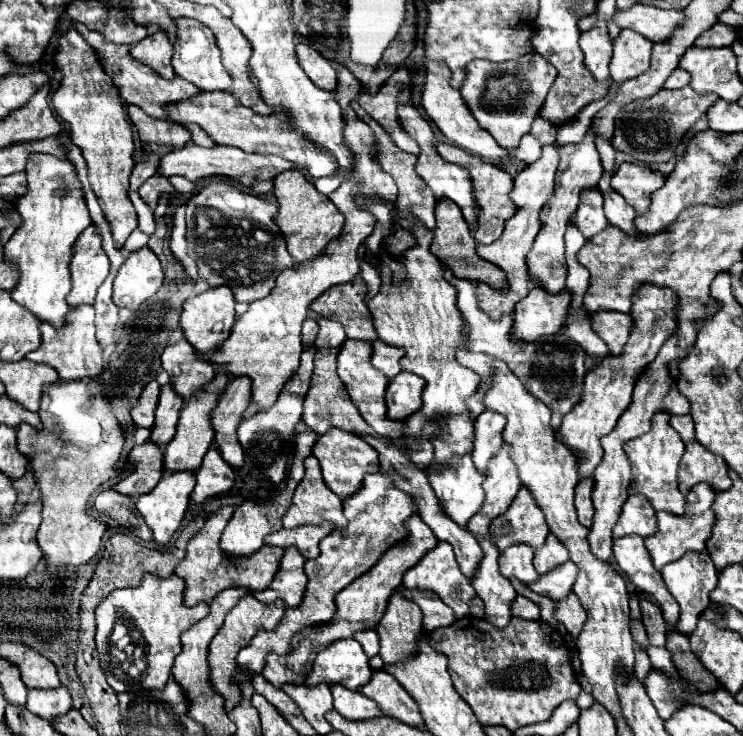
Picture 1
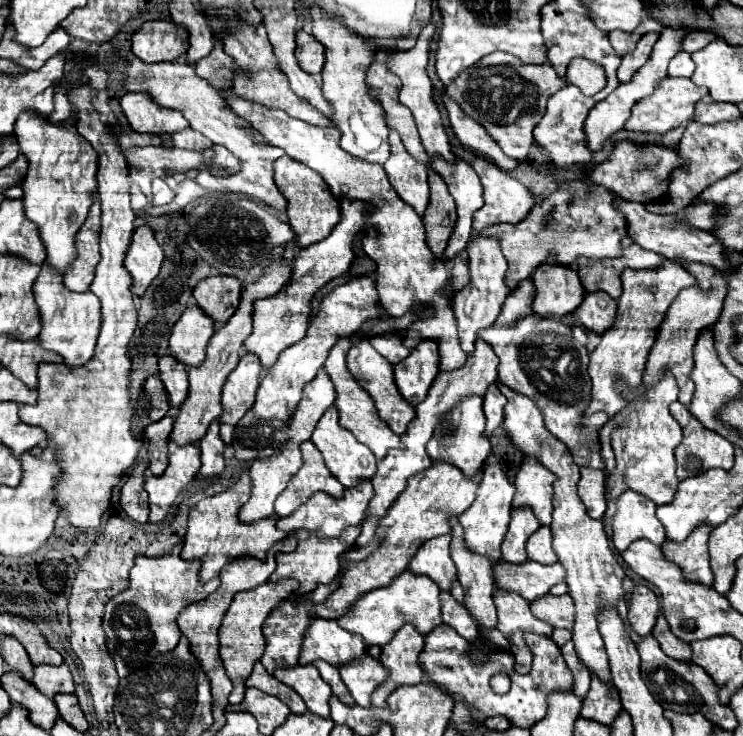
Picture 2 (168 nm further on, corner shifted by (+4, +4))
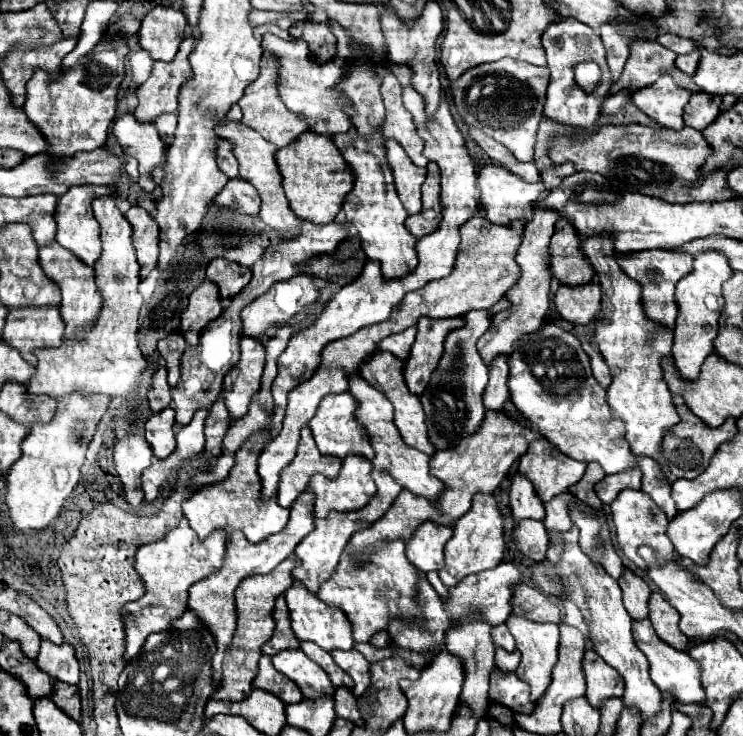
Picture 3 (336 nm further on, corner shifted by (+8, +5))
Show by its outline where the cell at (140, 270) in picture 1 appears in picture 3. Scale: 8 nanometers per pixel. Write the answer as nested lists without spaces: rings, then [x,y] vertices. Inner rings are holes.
[[[133,206],[127,210],[125,218],[129,220],[129,224],[133,226],[133,246],[137,250],[137,262],[141,266],[141,280],[145,280],[149,276],[149,272],[157,266],[157,258],[159,258],[159,226],[153,220],[153,216],[149,216],[143,208]]]

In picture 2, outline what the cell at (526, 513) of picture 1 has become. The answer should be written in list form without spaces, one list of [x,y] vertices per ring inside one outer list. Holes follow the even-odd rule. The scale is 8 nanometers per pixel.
[[[523,459],[515,477],[517,493],[513,497],[513,509],[519,505],[531,505],[541,525],[549,525],[553,521],[553,481],[555,475],[551,471],[545,471],[537,459]]]

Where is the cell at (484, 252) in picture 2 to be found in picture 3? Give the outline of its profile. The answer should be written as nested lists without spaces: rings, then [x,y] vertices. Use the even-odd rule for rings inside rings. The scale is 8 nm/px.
[[[469,310],[461,316],[463,326],[455,328],[445,338],[445,352],[439,360],[437,370],[431,376],[429,386],[421,394],[421,406],[429,430],[429,442],[435,450],[449,450],[459,440],[475,434],[485,420],[485,408],[481,402],[483,390],[489,380],[489,368],[481,362],[475,342],[491,326],[491,314],[487,310]]]

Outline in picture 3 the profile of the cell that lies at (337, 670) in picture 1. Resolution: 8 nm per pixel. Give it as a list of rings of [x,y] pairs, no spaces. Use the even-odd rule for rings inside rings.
[[[293,582],[293,586],[285,592],[285,600],[289,606],[289,614],[291,614],[291,626],[293,626],[293,632],[299,642],[305,642],[305,640],[315,642],[325,652],[353,648],[353,644],[355,644],[353,630],[351,630],[345,614],[341,614],[341,610],[333,610],[333,608],[325,606],[325,602],[321,602],[315,594],[309,594],[309,590],[305,590],[305,586],[301,586],[301,582]]]

